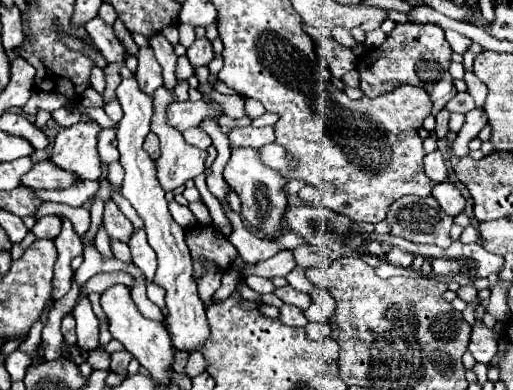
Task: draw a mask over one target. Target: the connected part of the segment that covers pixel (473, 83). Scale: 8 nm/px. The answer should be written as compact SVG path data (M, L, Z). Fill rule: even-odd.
M472 72L464 74L464 82L468 84L468 94L476 100L476 106L484 106L484 100L488 94L486 84L480 78L476 78L476 74L472 74Z

